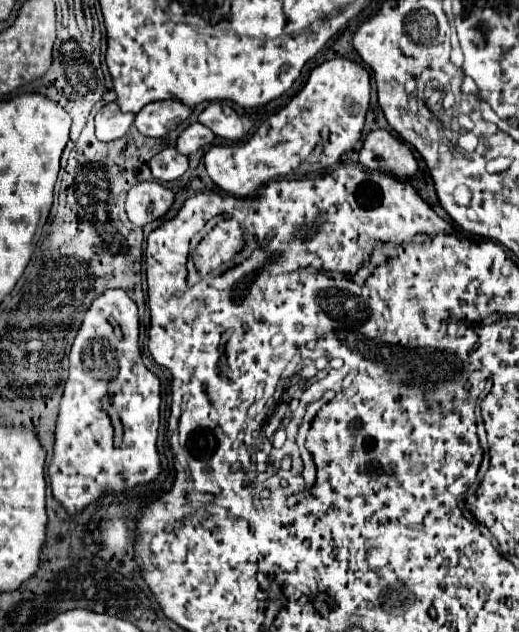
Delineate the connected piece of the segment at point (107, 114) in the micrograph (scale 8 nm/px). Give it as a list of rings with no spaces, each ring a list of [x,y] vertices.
[[[115,103],[105,105],[97,115],[95,115],[95,133],[99,141],[115,141],[121,139],[129,127],[133,125],[135,115],[133,113],[121,113],[121,109],[117,109]]]

